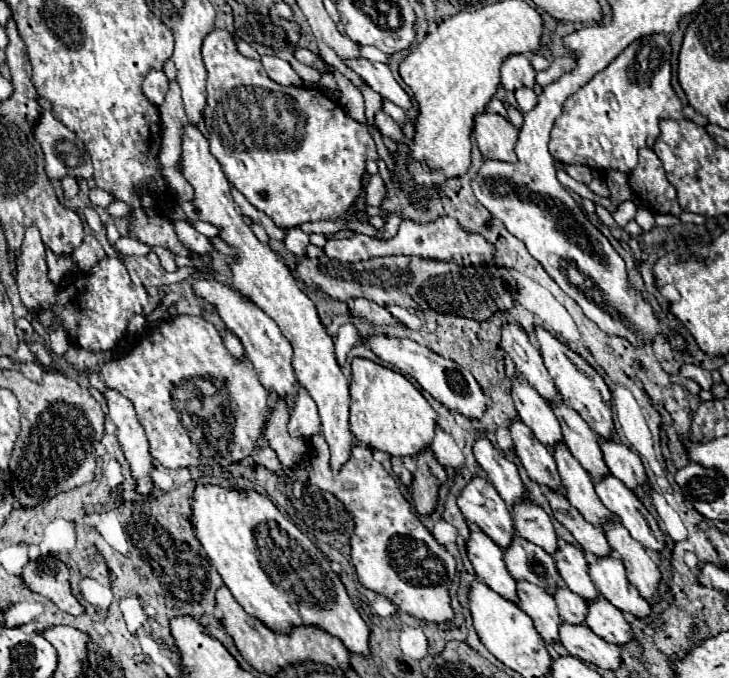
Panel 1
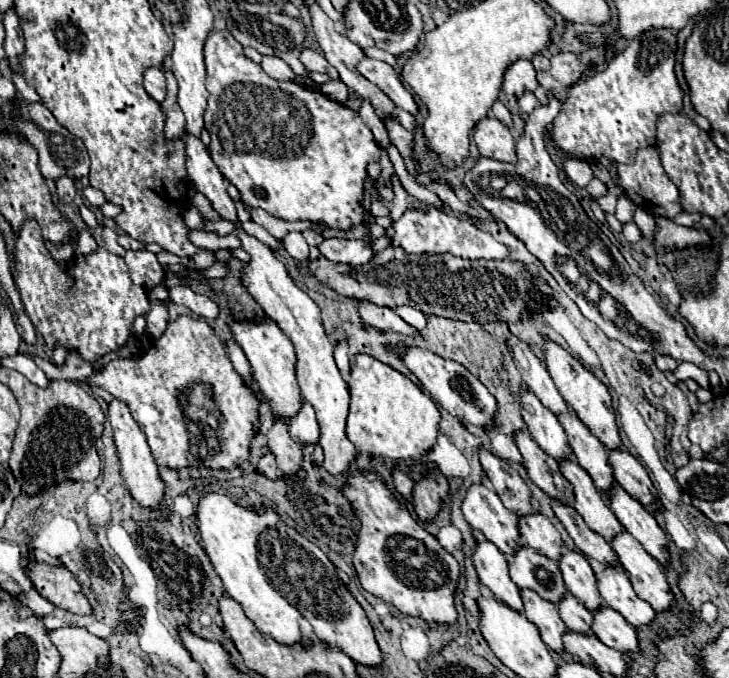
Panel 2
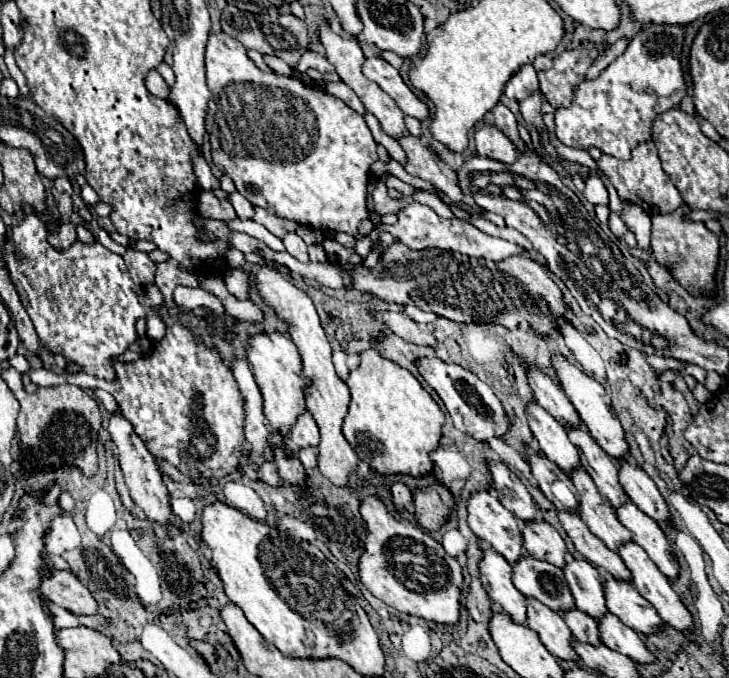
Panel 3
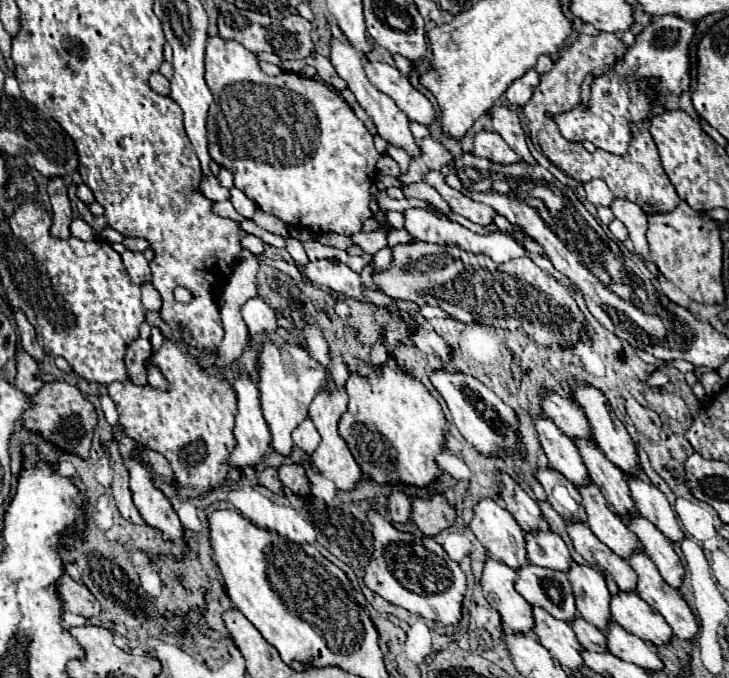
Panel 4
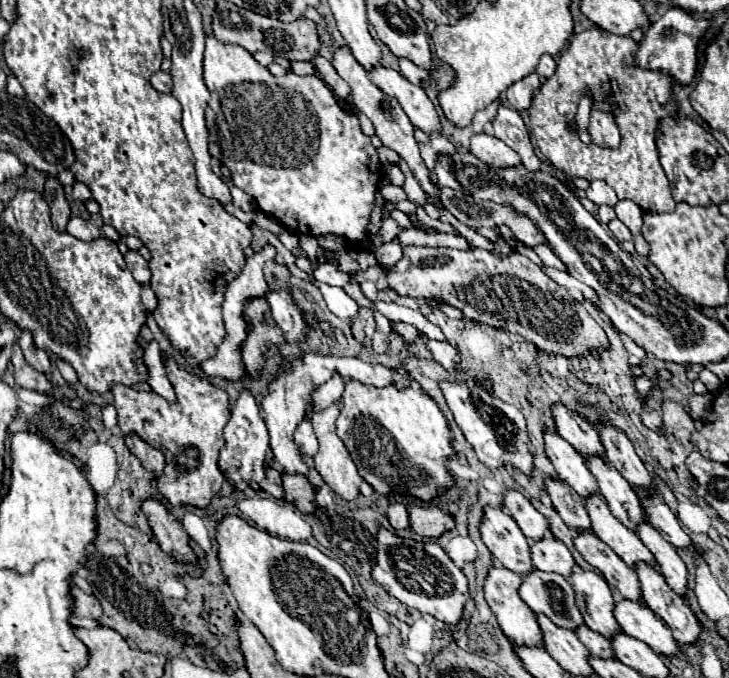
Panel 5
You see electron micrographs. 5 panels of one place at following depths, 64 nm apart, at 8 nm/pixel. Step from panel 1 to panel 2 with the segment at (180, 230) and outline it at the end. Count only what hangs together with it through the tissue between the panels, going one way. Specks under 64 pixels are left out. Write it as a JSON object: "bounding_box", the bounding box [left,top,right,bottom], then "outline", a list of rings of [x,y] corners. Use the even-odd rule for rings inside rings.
{"bounding_box":[188,230,240,252],"outline":[[[190,230],[188,232],[188,240],[202,250],[210,250],[216,252],[220,248],[240,248],[240,242],[234,236],[216,236],[210,232],[202,232],[202,230]]]}

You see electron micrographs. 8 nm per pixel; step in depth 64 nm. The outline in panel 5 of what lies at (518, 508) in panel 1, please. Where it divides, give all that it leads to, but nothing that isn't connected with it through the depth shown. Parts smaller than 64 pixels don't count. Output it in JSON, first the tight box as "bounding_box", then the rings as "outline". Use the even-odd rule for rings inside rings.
{"bounding_box":[530,536,576,578],"outline":[[[548,536],[542,540],[532,540],[530,552],[532,552],[534,568],[544,570],[544,572],[556,572],[566,578],[572,574],[572,568],[576,564],[570,550],[554,536]]]}

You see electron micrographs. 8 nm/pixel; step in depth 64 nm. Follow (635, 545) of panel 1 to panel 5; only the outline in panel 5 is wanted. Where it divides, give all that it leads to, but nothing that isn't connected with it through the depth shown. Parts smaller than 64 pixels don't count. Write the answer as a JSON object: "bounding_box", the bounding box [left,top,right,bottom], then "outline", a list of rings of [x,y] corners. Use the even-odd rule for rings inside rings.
{"bounding_box":[636,562,700,644],"outline":[[[636,562],[636,574],[640,578],[642,598],[646,606],[660,616],[674,632],[674,640],[692,644],[700,636],[700,622],[692,614],[688,602],[678,596],[664,580],[664,576],[648,562]]]}

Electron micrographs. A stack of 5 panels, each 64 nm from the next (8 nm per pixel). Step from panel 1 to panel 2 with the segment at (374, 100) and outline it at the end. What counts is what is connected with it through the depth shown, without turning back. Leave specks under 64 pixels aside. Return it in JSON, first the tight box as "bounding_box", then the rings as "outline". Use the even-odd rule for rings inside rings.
{"bounding_box":[362,100,390,148],"outline":[[[364,100],[364,102],[362,102],[362,120],[364,120],[364,124],[372,130],[376,142],[378,142],[382,148],[386,148],[386,146],[390,144],[390,138],[388,138],[388,134],[386,134],[386,130],[384,130],[384,124],[382,124],[382,120],[378,118],[378,114],[376,114],[376,110],[374,110],[374,106],[372,106],[370,100]]]}

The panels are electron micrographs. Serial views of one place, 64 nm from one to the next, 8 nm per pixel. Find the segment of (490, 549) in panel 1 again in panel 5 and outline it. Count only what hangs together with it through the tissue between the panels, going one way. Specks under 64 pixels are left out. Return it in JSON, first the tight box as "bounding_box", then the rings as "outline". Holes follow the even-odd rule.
{"bounding_box":[484,566,542,646],"outline":[[[492,566],[488,570],[486,582],[484,582],[484,596],[488,606],[492,608],[492,612],[498,618],[498,624],[502,628],[502,632],[508,636],[508,640],[514,646],[520,644],[532,644],[532,646],[542,646],[542,636],[540,636],[540,626],[536,622],[536,614],[532,612],[532,608],[528,608],[528,604],[524,604],[524,600],[518,594],[518,586],[520,586],[520,574],[504,568],[504,566]]]}

